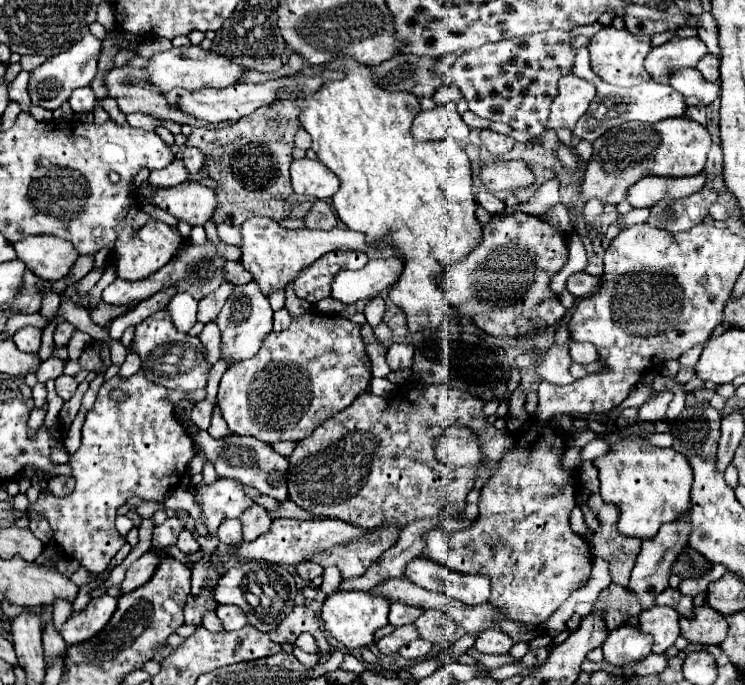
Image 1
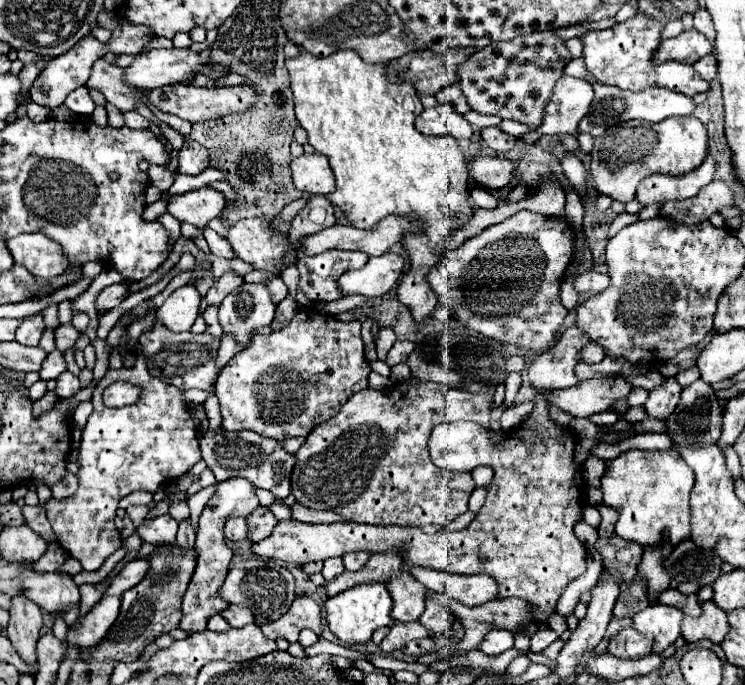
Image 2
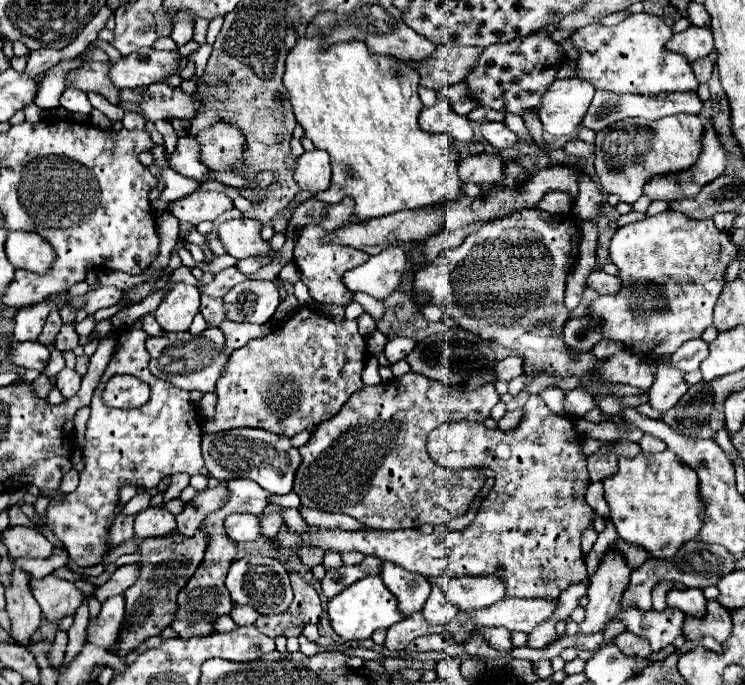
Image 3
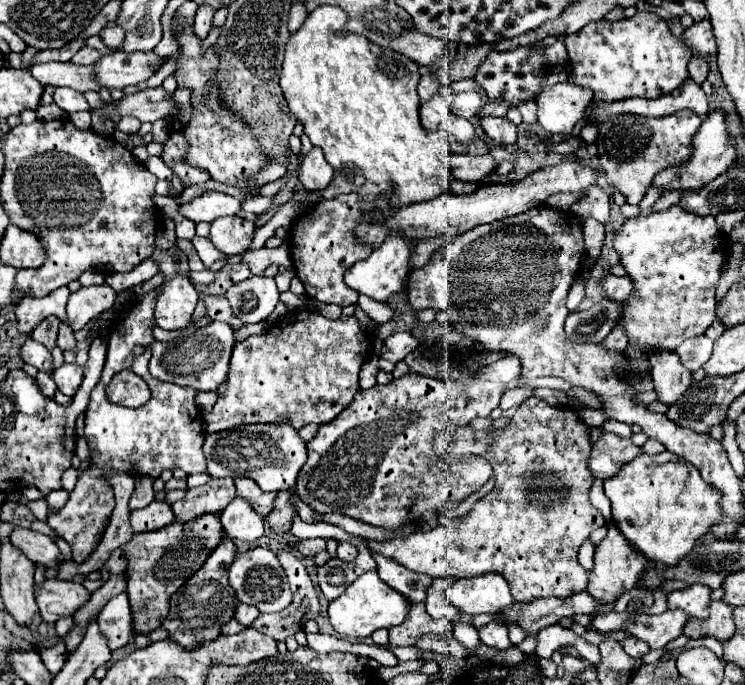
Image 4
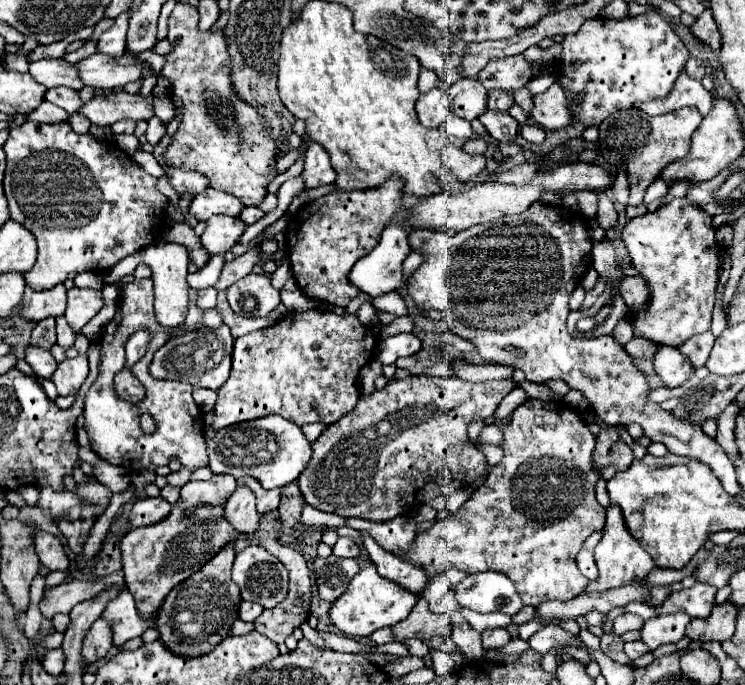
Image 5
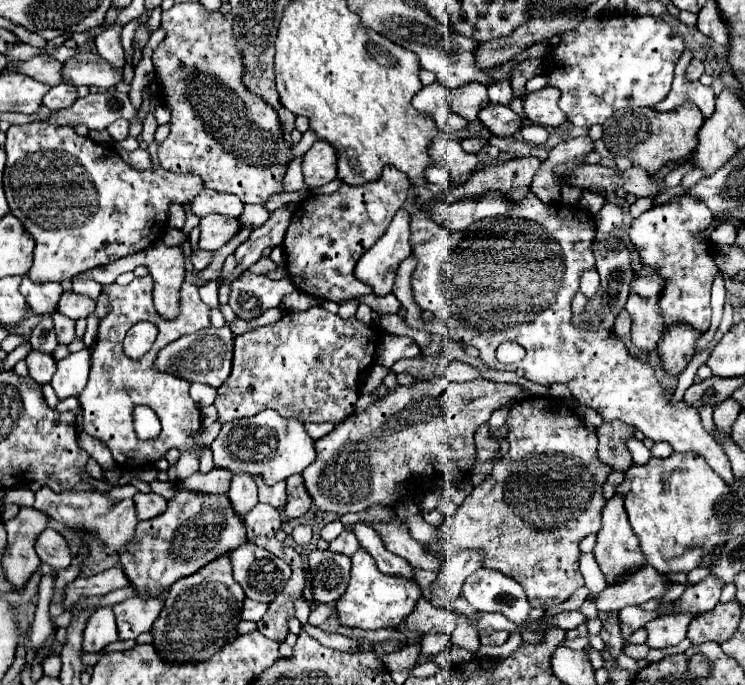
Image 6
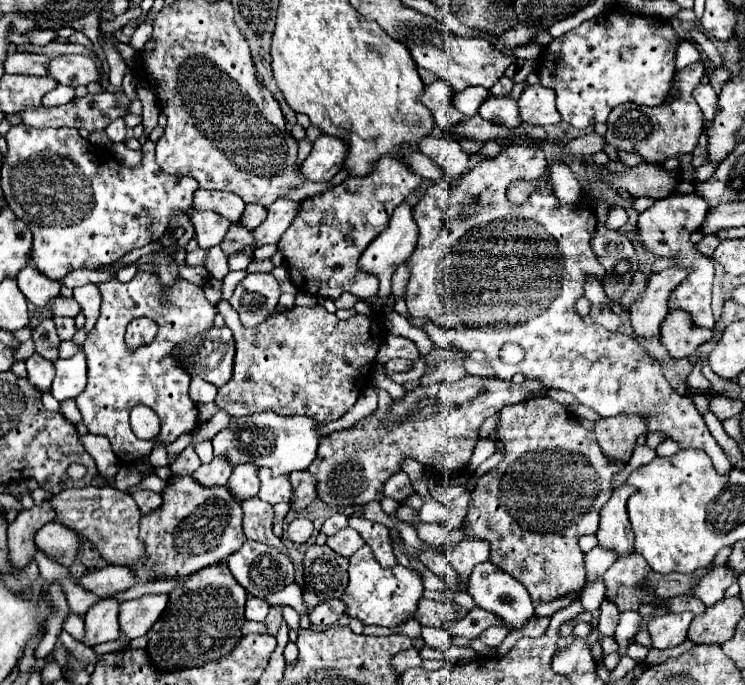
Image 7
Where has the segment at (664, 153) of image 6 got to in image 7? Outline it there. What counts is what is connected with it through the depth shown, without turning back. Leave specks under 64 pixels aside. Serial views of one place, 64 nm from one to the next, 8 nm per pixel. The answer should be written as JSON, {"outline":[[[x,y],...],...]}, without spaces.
{"outline":[[[690,64],[680,74],[676,74],[674,84],[680,90],[680,98],[676,98],[668,106],[636,106],[636,110],[620,110],[614,108],[606,120],[608,132],[604,140],[624,152],[636,152],[642,156],[646,164],[664,164],[666,158],[678,158],[690,154],[698,146],[698,138],[704,130],[704,116],[700,108],[696,108],[696,100],[692,98],[692,90],[700,84],[704,76],[704,64]]]}

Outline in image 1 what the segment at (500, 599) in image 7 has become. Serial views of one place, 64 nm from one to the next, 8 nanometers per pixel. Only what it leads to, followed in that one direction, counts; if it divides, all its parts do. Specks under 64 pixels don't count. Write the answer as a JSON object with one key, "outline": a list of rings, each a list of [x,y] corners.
{"outline":[[[422,556],[406,564],[404,576],[426,590],[444,592],[466,606],[478,606],[490,598],[490,580],[486,576],[464,576],[444,568],[444,564],[432,564],[432,560],[424,560]]]}

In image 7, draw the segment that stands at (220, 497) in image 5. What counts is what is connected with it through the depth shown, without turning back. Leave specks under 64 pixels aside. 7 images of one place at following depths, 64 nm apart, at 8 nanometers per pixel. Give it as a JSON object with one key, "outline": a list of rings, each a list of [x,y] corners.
{"outline":[[[214,458],[210,464],[202,464],[192,474],[192,478],[206,488],[214,488],[214,486],[226,486],[230,474],[232,474],[232,466],[228,464],[228,460],[226,458]]]}

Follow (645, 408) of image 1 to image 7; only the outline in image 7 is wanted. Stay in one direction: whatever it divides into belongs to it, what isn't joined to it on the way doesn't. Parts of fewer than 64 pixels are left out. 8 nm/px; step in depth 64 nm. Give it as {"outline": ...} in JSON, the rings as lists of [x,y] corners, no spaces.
{"outline":[[[674,310],[664,318],[660,328],[660,338],[668,350],[668,356],[672,360],[682,360],[682,358],[690,358],[700,344],[710,340],[712,330],[698,328],[692,322],[690,314]]]}

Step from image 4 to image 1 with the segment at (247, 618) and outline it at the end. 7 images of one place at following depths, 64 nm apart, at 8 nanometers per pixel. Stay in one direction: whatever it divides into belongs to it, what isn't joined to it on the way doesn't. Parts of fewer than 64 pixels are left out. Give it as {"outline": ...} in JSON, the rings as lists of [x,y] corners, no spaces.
{"outline":[[[218,606],[216,614],[218,614],[224,630],[240,630],[246,626],[244,612],[240,612],[240,608],[236,608],[236,606]]]}

